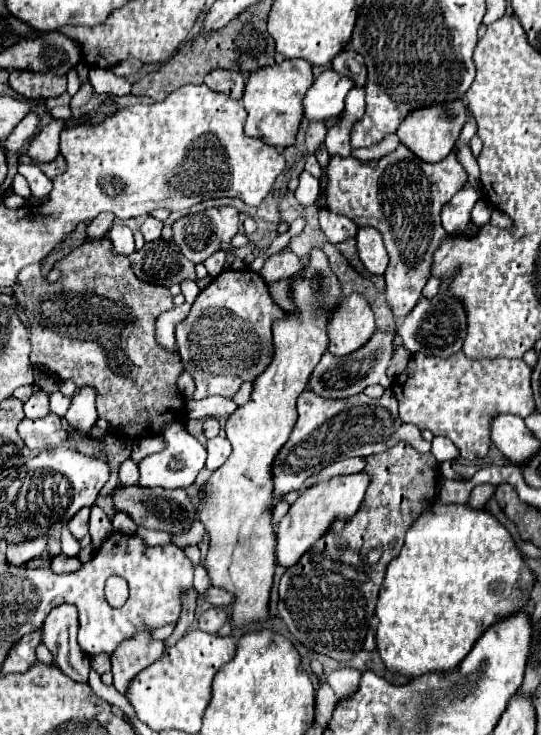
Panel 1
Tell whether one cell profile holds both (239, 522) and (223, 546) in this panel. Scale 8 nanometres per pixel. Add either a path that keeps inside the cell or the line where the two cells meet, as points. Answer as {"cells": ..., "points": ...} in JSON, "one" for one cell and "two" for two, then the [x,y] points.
{"cells":"one","points":[[233,535]]}

